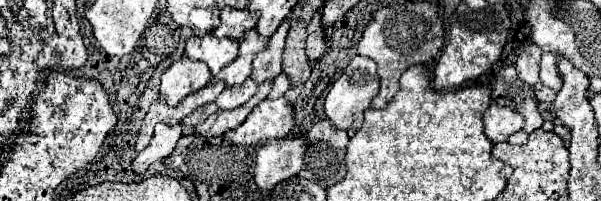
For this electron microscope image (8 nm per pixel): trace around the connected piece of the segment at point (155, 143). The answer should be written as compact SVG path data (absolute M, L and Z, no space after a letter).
M156 124L156 130L154 130L154 136L152 136L150 144L142 152L138 152L136 160L132 162L132 170L136 174L144 174L150 164L170 156L176 142L180 140L180 136L182 136L182 126L180 124L176 124L176 126Z

